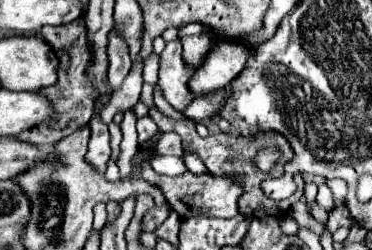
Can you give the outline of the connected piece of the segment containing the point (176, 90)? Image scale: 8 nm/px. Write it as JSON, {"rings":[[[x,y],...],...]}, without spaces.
{"rings":[[[166,43],[160,55],[160,77],[158,87],[162,89],[162,97],[176,109],[184,111],[188,103],[194,99],[186,89],[186,81],[190,81],[194,71],[186,69],[182,61],[182,45],[180,43]]]}

